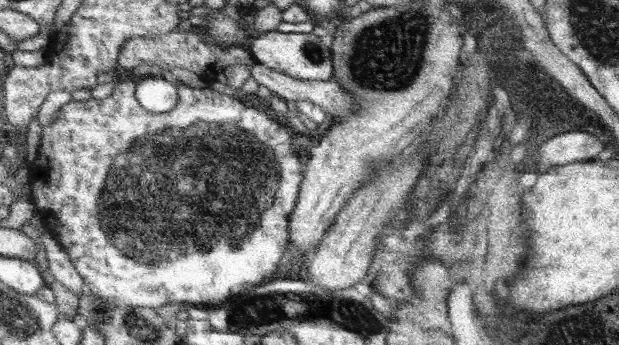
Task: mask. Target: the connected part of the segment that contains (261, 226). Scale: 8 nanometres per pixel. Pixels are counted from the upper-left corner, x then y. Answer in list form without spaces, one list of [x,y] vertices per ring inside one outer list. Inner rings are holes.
[[[125,78],[123,81],[119,80],[117,88],[115,88],[115,93],[109,98],[104,100],[93,100],[89,101],[69,101],[64,104],[61,109],[54,114],[53,121],[48,126],[42,127],[40,144],[38,145],[38,154],[33,160],[30,168],[26,170],[29,179],[30,179],[30,194],[32,202],[35,204],[37,211],[36,214],[44,220],[44,223],[47,225],[47,228],[59,238],[59,242],[63,244],[63,248],[67,250],[67,254],[71,256],[73,264],[77,266],[79,274],[83,276],[85,282],[88,284],[88,292],[96,296],[105,304],[105,306],[143,306],[147,308],[159,308],[165,304],[171,304],[171,302],[191,302],[191,304],[221,304],[229,298],[233,298],[237,294],[243,293],[245,290],[249,290],[251,286],[259,286],[259,284],[272,280],[273,274],[279,272],[281,264],[283,264],[283,258],[287,256],[289,248],[291,246],[291,231],[290,231],[290,216],[294,213],[295,206],[297,205],[299,196],[300,196],[300,187],[302,186],[303,179],[305,178],[304,172],[306,170],[306,165],[301,162],[301,158],[297,155],[297,152],[294,152],[291,148],[293,144],[293,138],[291,137],[291,132],[273,120],[271,116],[267,116],[263,110],[257,110],[257,108],[247,106],[247,103],[241,102],[241,97],[227,96],[223,93],[220,87],[206,87],[206,88],[191,88],[191,86],[185,86],[174,80],[174,83],[178,86],[179,94],[179,103],[177,107],[173,108],[170,112],[165,112],[164,114],[152,114],[148,112],[141,102],[137,99],[136,89],[138,82],[135,80],[130,80]],[[193,238],[201,238],[201,248],[199,244],[195,244]]]

